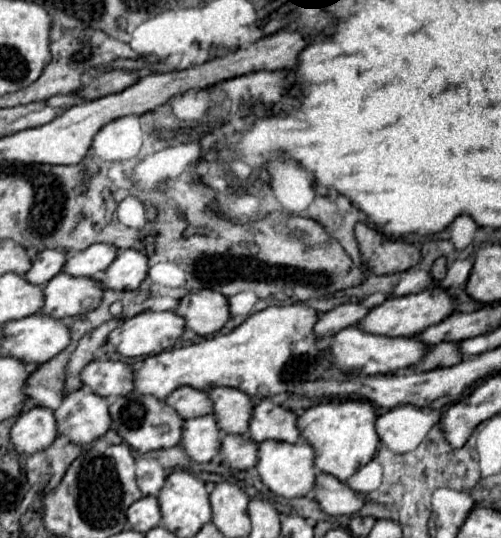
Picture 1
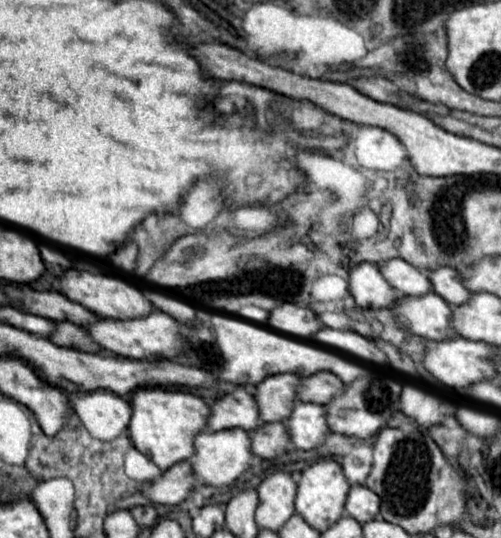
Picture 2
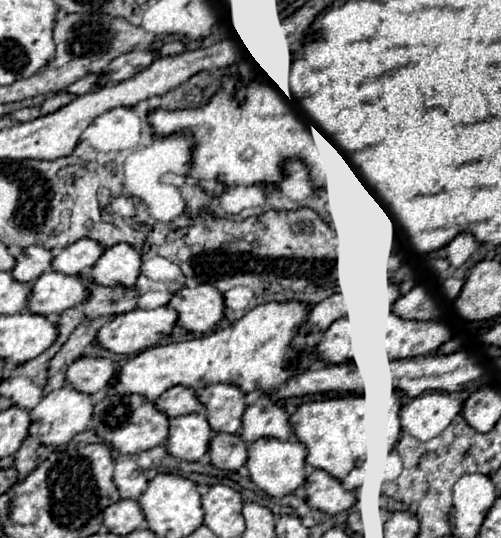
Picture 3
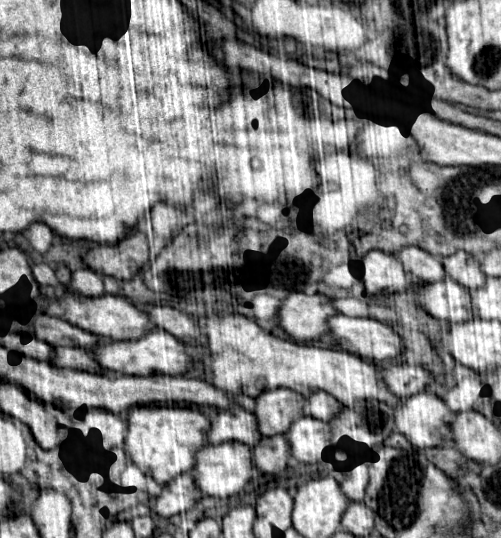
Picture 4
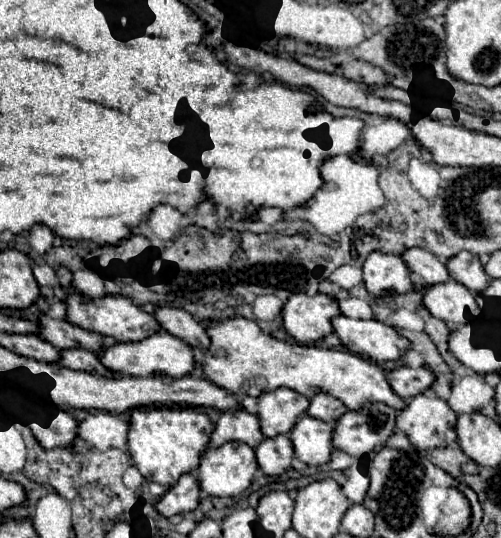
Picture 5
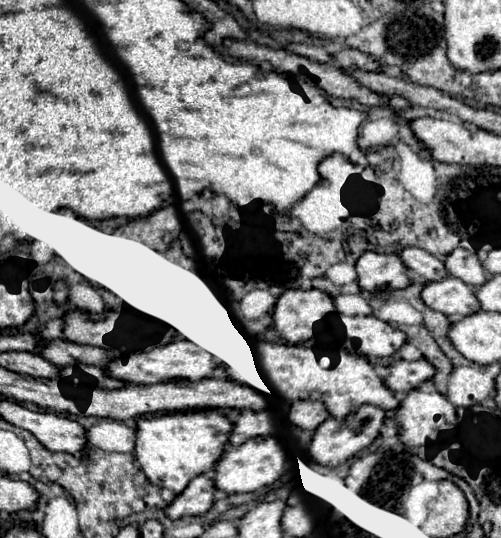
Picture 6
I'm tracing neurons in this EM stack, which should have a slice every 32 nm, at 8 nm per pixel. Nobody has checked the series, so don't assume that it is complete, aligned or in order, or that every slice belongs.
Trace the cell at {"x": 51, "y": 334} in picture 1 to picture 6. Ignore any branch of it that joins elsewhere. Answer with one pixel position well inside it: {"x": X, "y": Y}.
{"x": 486, "y": 337}

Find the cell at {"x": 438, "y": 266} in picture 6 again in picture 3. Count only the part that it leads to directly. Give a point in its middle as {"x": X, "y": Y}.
{"x": 71, "y": 260}

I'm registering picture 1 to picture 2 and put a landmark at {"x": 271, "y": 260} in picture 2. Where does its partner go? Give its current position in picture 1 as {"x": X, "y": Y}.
{"x": 224, "y": 248}

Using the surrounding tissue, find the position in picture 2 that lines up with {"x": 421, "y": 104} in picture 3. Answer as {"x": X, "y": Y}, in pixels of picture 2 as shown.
{"x": 78, "y": 102}

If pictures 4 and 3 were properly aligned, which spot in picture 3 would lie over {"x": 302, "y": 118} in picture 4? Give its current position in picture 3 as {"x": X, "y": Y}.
{"x": 205, "y": 103}

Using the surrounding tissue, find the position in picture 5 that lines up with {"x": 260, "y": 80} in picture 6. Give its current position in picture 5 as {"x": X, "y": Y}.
{"x": 262, "y": 88}

